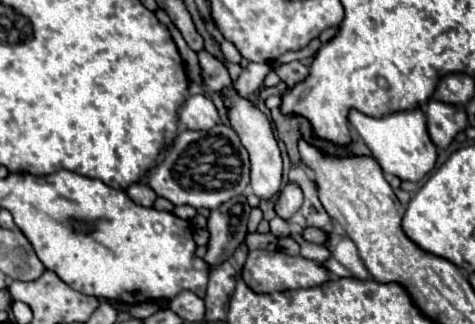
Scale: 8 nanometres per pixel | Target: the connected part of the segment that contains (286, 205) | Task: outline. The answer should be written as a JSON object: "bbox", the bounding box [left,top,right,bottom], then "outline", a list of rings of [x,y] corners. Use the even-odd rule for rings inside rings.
{"bbox":[274,182,304,220],"outline":[[[288,182],[288,184],[282,188],[282,192],[278,194],[276,204],[274,204],[278,216],[284,218],[284,220],[288,220],[288,218],[302,206],[302,200],[304,200],[304,196],[302,196],[300,186],[298,186],[296,182]]]}

